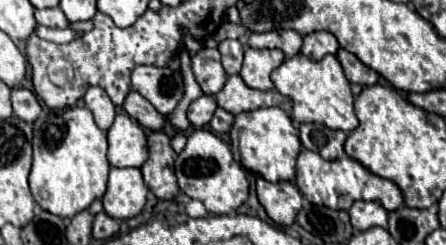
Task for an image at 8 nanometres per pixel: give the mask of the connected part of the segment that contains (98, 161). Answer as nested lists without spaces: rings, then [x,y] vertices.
[[[87,107],[41,113],[33,123],[33,167],[29,189],[35,201],[57,217],[75,217],[107,191],[109,161],[106,132],[95,125]]]

